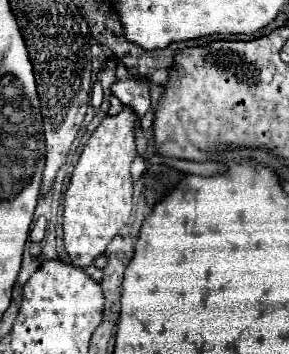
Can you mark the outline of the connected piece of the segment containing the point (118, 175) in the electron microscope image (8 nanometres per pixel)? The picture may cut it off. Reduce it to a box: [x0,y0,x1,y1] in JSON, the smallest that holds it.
[63,106,137,268]

